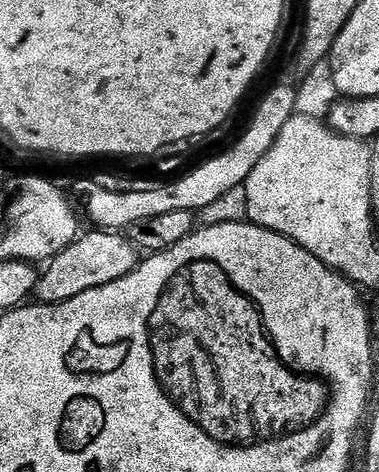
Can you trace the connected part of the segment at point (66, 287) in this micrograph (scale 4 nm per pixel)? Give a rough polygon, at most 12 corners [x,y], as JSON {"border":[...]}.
{"border":[[91,231],[43,266],[41,305],[106,287],[138,264],[116,231]]}

